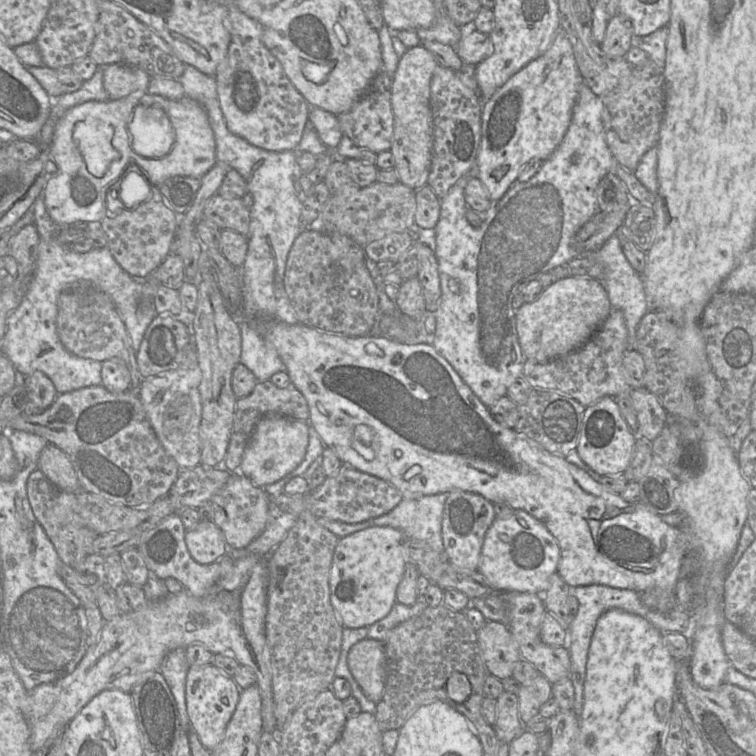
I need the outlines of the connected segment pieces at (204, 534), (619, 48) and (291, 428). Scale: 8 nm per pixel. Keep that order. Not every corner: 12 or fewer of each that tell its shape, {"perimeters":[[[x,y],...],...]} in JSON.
{"perimeters":[[[213,522],[186,530],[191,557],[203,565],[218,561],[229,548]],[[617,13],[599,46],[609,58],[632,47],[632,21]],[[258,421],[238,471],[258,487],[302,462],[308,421]]]}

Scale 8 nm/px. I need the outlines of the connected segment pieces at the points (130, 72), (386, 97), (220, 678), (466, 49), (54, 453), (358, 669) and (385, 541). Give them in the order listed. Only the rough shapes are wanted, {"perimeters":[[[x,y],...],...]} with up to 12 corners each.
{"perimeters":[[[125,64],[103,68],[109,100],[147,92],[151,77]],[[380,71],[351,109],[337,115],[361,149],[391,148],[391,84]],[[211,664],[189,668],[191,728],[206,749],[223,740],[241,689]],[[473,22],[462,26],[452,48],[464,64],[477,65],[493,54],[490,36]],[[54,445],[43,448],[38,470],[57,488],[79,491],[68,456]],[[363,639],[347,665],[377,704],[386,678],[384,642]],[[391,527],[339,539],[331,605],[343,628],[389,614],[410,539]]]}

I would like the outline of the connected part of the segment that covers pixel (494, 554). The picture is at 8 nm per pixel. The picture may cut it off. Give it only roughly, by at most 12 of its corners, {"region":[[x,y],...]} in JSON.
{"region":[[523,510],[496,517],[477,571],[495,592],[537,594],[560,547]]}

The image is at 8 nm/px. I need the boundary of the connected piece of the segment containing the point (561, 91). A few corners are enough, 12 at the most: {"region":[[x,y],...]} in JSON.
{"region":[[559,30],[482,104],[491,201],[559,146],[582,84]]}

